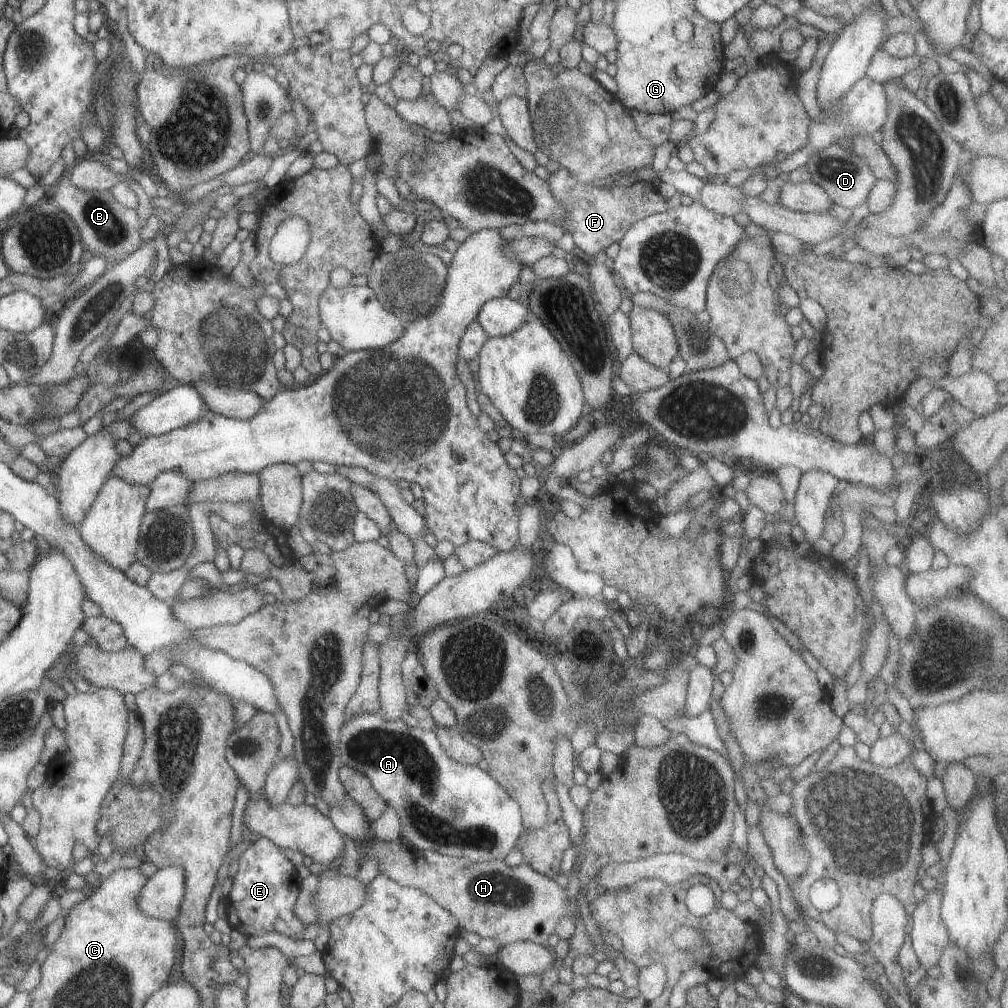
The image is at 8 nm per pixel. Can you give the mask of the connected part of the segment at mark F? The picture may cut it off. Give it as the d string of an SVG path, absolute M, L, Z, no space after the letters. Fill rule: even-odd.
M564 168L549 174L545 180L551 196L563 206L564 218L557 226L571 235L574 246L590 258L613 243L618 243L631 224L646 216L667 210L666 199L659 195L651 182L634 182L627 186L604 188L594 184L577 182Z

